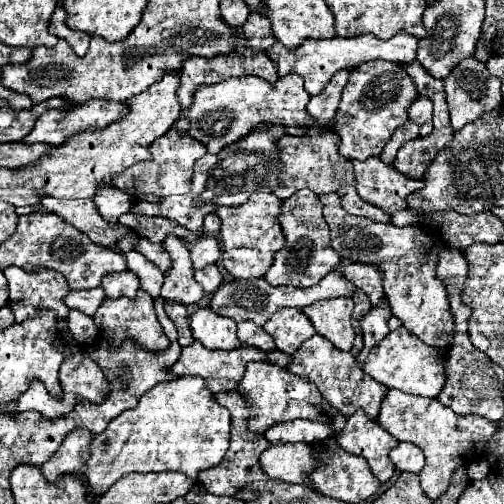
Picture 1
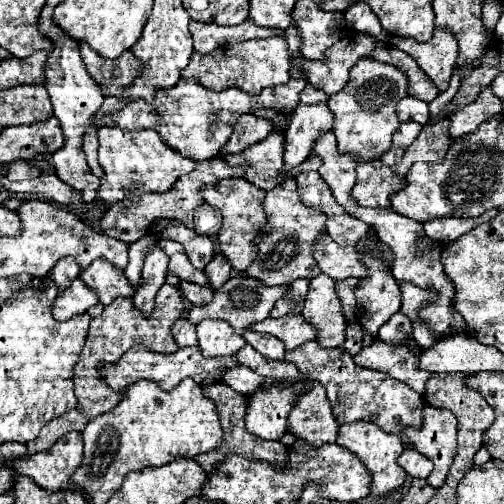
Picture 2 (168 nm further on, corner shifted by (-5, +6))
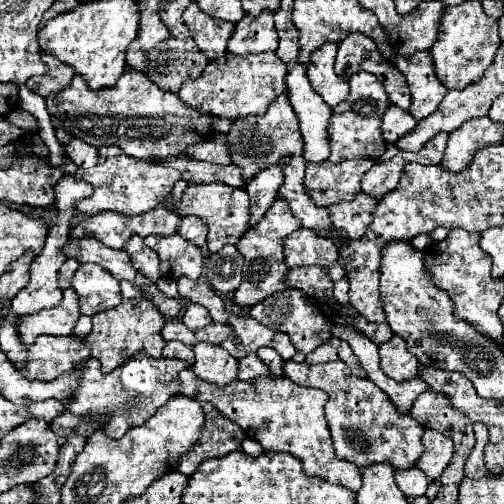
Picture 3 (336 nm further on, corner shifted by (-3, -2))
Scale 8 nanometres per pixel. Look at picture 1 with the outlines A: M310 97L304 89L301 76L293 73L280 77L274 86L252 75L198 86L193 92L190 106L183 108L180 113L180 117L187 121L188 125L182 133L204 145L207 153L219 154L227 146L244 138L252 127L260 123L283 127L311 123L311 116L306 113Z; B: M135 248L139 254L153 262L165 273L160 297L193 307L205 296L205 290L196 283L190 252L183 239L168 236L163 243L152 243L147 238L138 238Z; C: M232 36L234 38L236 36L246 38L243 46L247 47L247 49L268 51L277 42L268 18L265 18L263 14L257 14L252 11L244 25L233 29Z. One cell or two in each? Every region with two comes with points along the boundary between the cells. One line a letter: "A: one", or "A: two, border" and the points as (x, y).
A: one
B: two, border (163, 243), (172, 260), (172, 266), (165, 273)
C: one

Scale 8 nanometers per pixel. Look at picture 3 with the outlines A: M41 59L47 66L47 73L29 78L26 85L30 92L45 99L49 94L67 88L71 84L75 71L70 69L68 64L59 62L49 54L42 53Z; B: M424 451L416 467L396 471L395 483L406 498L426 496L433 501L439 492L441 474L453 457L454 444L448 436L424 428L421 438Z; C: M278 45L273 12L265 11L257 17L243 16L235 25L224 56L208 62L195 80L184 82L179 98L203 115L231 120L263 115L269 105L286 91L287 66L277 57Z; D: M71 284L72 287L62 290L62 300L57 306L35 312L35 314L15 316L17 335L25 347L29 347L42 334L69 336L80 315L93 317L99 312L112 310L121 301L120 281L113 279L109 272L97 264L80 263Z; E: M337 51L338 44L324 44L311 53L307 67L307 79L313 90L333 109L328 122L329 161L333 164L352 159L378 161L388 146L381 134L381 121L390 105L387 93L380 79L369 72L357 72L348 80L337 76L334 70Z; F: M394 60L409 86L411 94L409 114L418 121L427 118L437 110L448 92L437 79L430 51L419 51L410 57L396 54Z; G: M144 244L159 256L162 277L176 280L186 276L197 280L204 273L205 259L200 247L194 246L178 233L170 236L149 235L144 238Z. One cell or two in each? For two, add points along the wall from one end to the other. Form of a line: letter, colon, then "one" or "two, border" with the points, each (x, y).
A: one
B: two, border (416, 466), (427, 478), (427, 487), (424, 495)
C: two, border (226, 52), (230, 51), (241, 55), (264, 51), (275, 52)
D: two, border (72, 286), (77, 297), (80, 314)
E: two, border (348, 80), (348, 93), (331, 108)
F: one
G: one

